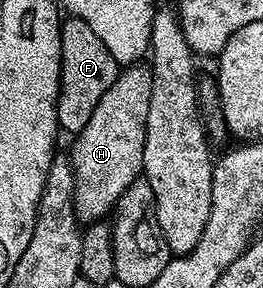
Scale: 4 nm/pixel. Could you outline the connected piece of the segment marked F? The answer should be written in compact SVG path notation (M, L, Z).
M73 16L65 17L60 26L60 84L58 106L56 107L57 125L69 134L85 128L94 107L102 94L110 88L120 71L116 59L106 50L98 34L90 26Z

